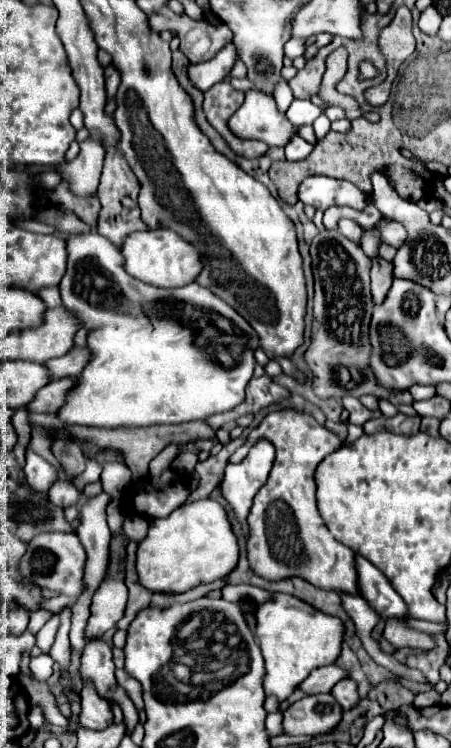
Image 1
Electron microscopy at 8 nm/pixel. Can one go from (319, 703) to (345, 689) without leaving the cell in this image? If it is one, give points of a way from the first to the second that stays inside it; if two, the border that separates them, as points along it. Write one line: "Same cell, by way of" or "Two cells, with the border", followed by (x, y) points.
Two cells, with the border (331, 693), (332, 696), (334, 696), (334, 698), (342, 705), (343, 711)

